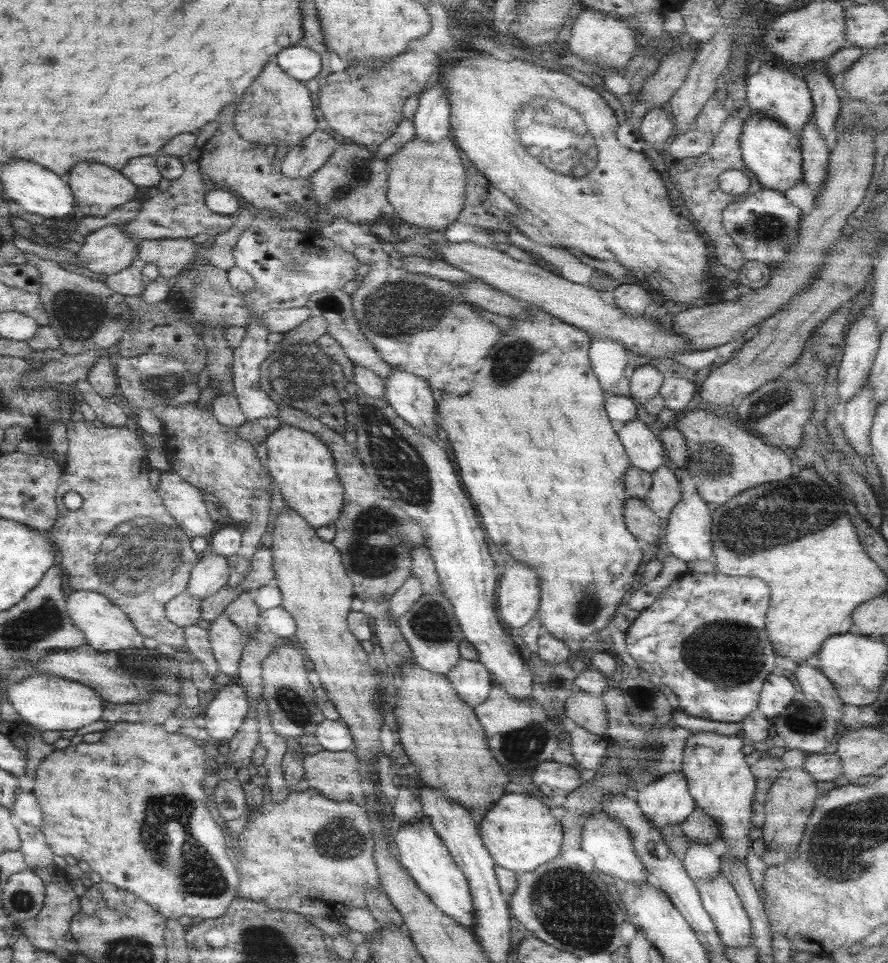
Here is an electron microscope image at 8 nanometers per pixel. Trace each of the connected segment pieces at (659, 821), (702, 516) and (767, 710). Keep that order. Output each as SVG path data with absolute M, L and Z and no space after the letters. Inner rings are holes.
M681 770L661 776L633 794L641 814L655 826L681 824L691 812L697 810L695 800L689 794L687 778Z
M689 494L673 506L669 518L667 518L667 526L665 526L665 534L661 538L665 552L669 556L679 558L681 562L703 562L713 558L713 546L711 546L711 512L707 508L707 504L697 496L697 494Z
M769 674L769 678L765 680L761 688L757 710L769 720L777 718L793 702L793 694L795 694L795 686L791 686L787 678Z

